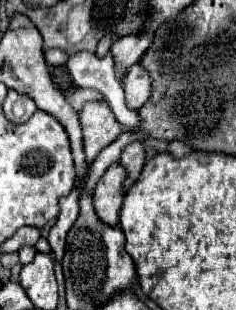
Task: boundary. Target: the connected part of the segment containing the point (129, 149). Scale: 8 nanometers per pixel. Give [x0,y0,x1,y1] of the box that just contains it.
[119,141,145,191]

